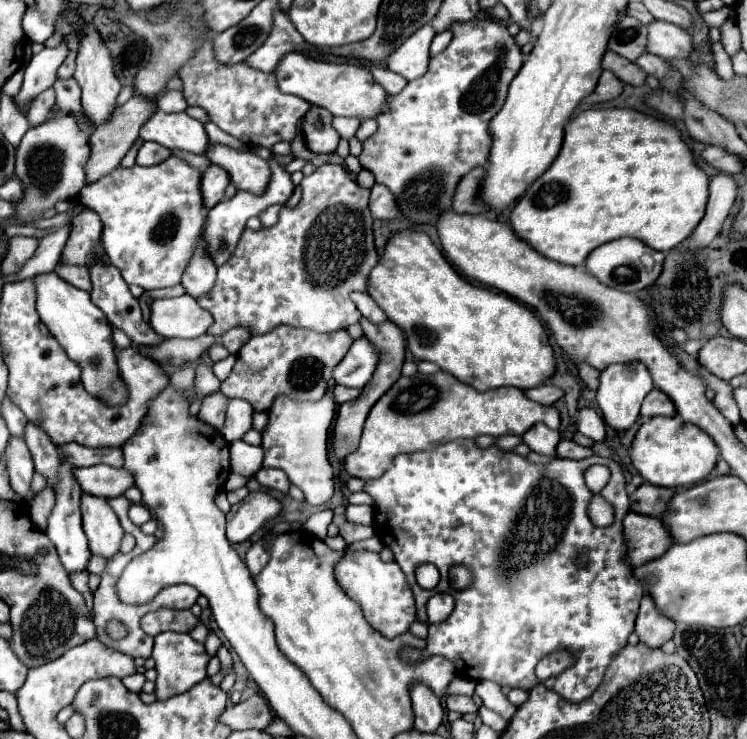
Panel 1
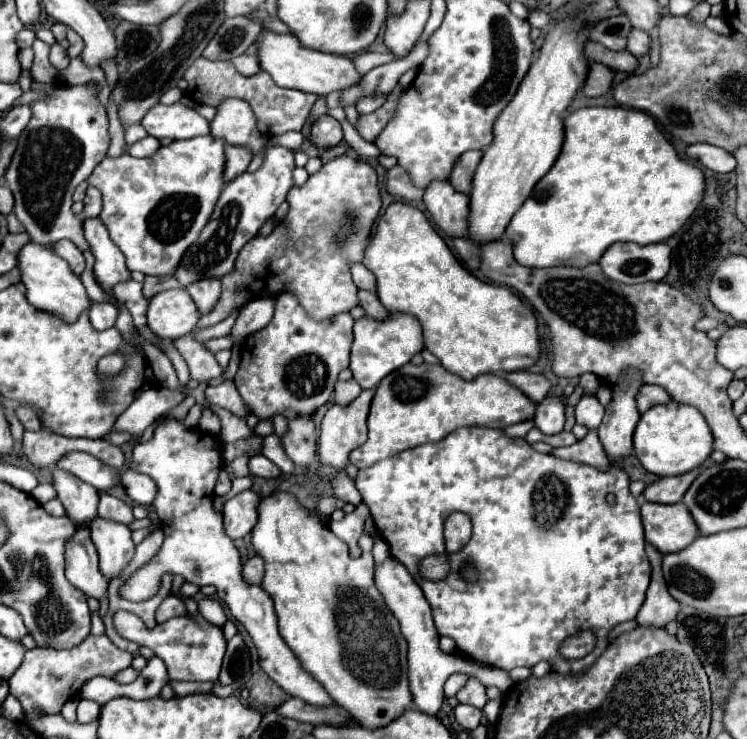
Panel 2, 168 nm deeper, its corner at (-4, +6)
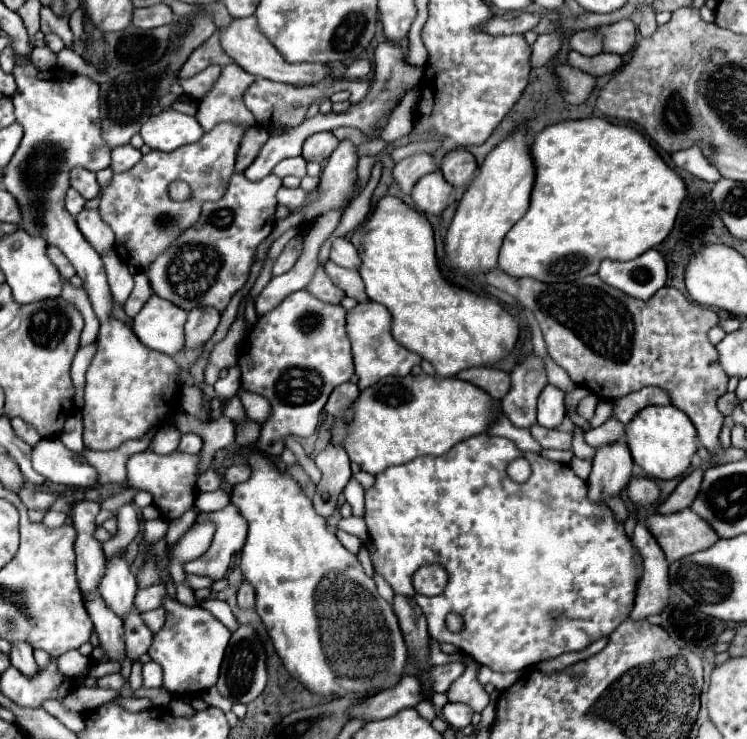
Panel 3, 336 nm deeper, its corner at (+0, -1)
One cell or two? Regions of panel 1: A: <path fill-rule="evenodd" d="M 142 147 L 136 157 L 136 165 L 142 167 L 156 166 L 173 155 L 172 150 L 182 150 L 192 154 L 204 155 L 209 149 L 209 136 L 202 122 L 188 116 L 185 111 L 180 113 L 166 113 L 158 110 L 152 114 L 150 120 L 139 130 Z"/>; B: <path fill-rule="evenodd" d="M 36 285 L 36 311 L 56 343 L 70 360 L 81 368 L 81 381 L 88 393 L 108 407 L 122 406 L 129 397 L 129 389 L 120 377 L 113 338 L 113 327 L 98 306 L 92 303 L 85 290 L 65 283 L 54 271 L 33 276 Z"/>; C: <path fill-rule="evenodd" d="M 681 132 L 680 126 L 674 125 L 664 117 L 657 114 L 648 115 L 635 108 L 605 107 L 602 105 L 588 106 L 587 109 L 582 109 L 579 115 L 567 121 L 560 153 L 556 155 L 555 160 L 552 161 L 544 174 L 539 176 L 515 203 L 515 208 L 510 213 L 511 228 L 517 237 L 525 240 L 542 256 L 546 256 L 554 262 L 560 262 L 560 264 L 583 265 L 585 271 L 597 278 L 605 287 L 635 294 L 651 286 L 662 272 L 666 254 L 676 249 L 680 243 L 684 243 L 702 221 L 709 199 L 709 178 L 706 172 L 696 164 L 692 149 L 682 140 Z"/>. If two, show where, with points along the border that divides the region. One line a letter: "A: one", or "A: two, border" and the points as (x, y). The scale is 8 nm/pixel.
A: two, border (143, 141), (155, 141), (171, 150)
B: one
C: two, border (665, 254), (636, 237), (617, 237), (598, 245), (585, 258), (583, 265)

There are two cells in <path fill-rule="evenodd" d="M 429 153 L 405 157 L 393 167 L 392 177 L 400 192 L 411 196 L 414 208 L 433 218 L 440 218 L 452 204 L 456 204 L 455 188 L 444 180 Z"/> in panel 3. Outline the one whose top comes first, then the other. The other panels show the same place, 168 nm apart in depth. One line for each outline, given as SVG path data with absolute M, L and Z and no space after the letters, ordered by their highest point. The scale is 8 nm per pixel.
M420 152L396 163L393 167L392 177L398 184L400 192L411 196L419 179L428 173L435 172L435 169L437 167L431 154Z
M432 172L421 177L412 191L414 208L433 218L440 218L452 204L456 204L455 188L444 180L441 172Z

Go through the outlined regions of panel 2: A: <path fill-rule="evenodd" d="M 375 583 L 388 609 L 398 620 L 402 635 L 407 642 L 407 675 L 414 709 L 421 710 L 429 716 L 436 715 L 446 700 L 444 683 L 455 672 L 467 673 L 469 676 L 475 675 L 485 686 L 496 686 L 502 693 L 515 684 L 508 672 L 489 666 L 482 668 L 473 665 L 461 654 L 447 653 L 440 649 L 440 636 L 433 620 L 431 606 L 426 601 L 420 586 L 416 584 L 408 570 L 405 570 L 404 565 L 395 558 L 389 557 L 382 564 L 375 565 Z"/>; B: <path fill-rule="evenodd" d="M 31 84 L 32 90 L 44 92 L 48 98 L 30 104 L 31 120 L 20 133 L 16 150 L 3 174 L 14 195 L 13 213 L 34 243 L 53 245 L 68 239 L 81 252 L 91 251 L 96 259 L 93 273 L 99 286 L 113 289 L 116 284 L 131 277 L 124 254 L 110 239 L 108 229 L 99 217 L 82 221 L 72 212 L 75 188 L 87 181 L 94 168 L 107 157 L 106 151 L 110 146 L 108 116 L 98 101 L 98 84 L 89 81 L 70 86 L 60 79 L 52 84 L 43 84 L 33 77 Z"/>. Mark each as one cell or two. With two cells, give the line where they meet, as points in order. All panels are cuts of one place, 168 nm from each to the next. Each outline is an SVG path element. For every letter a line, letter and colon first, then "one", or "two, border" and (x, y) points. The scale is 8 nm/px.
A: one
B: two, border (83, 221), (83, 235), (91, 250)

